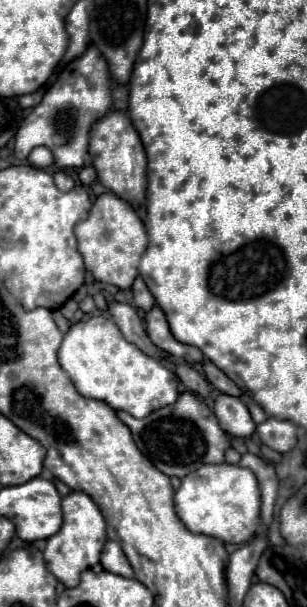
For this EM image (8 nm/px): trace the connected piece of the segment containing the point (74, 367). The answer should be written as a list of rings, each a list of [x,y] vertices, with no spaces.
[[[105,316],[71,324],[59,348],[59,364],[71,376],[81,396],[101,400],[113,410],[125,410],[135,418],[149,416],[153,410],[173,404],[179,396],[179,378],[175,372],[163,362],[139,352],[135,344],[125,340],[115,322]]]

